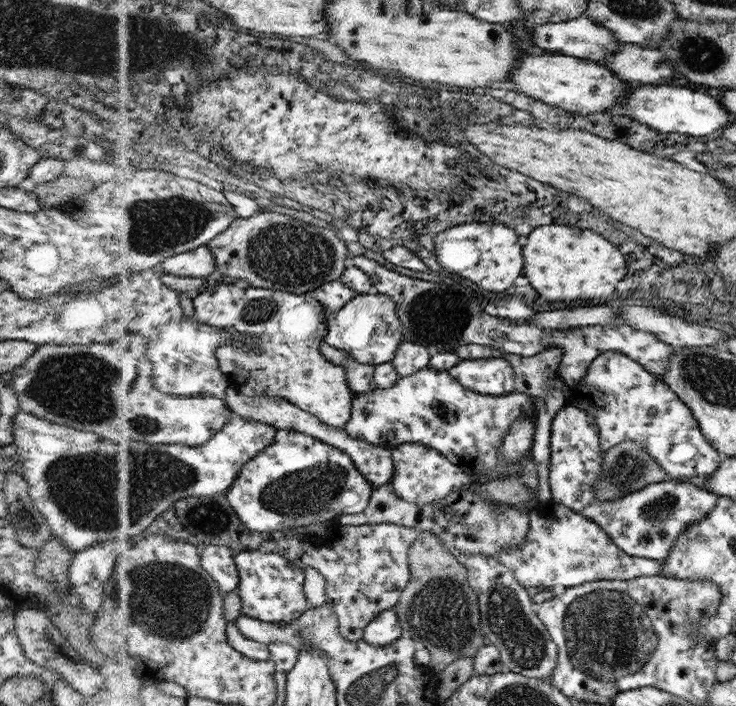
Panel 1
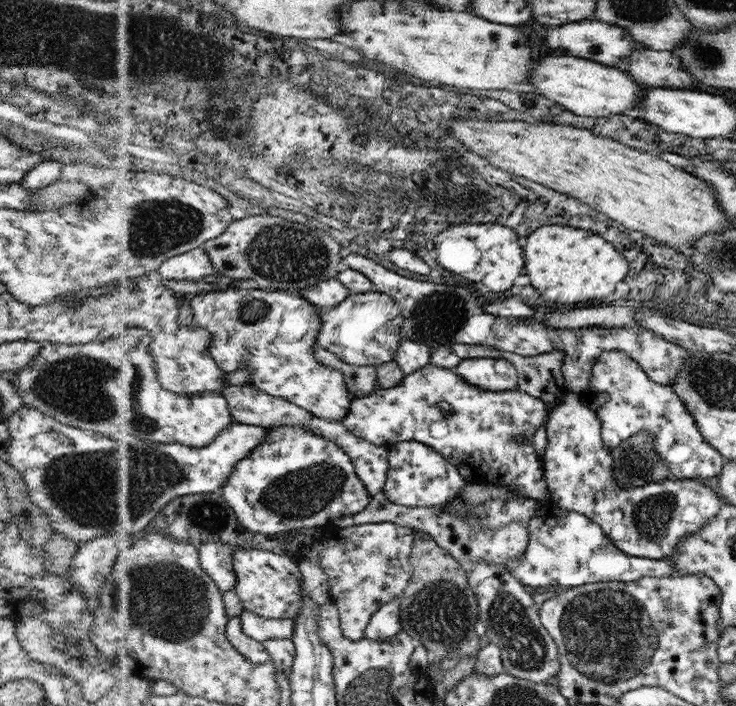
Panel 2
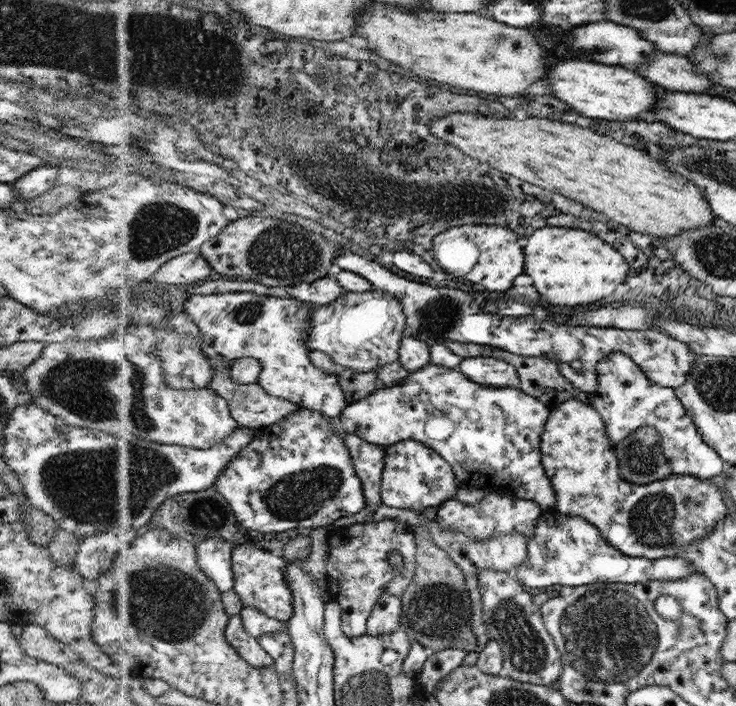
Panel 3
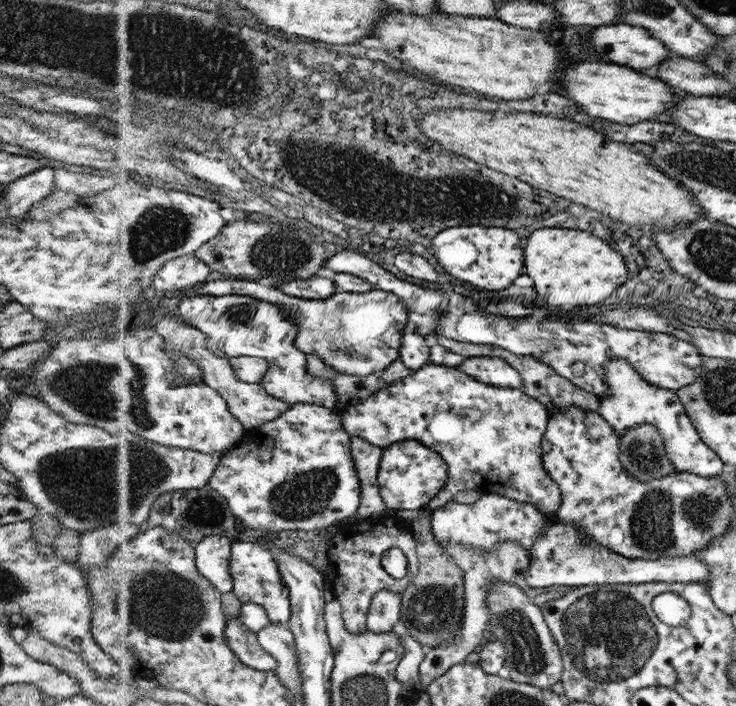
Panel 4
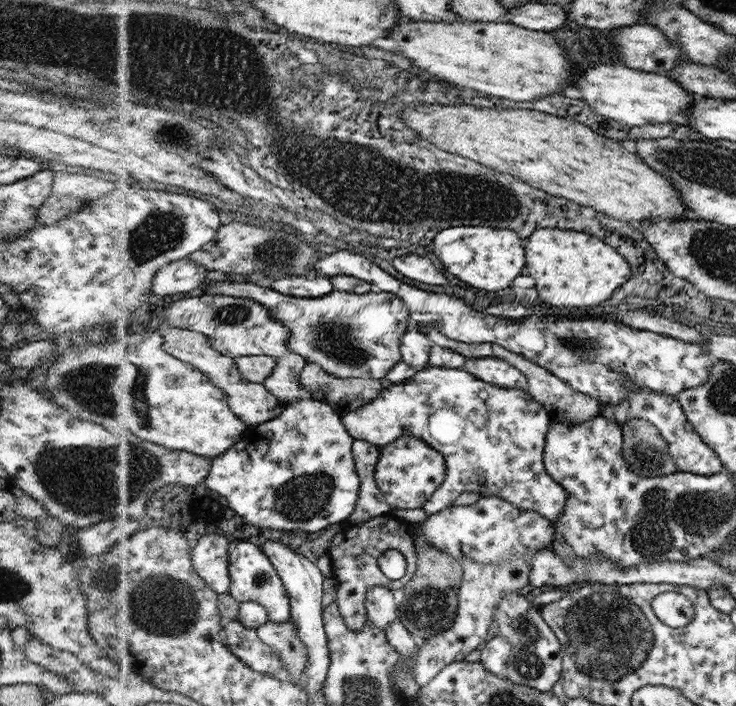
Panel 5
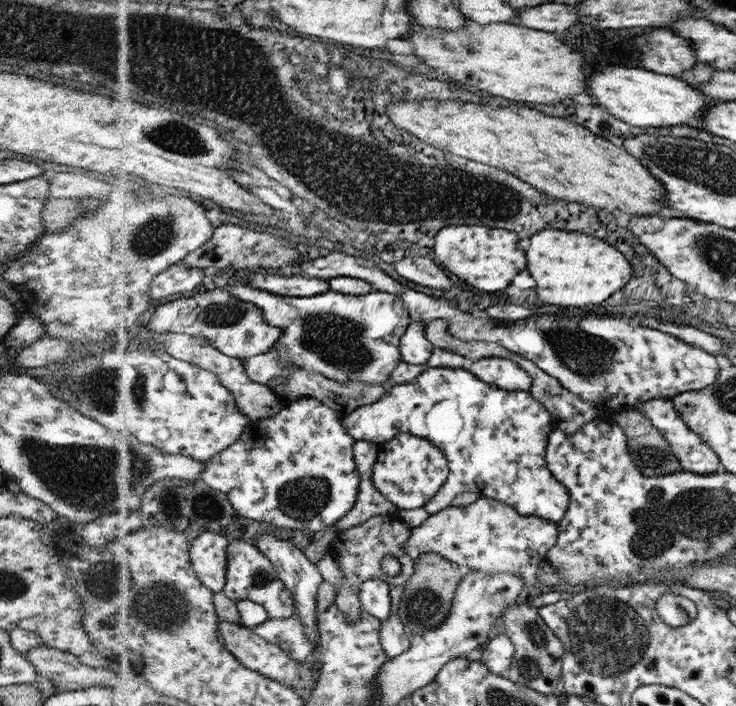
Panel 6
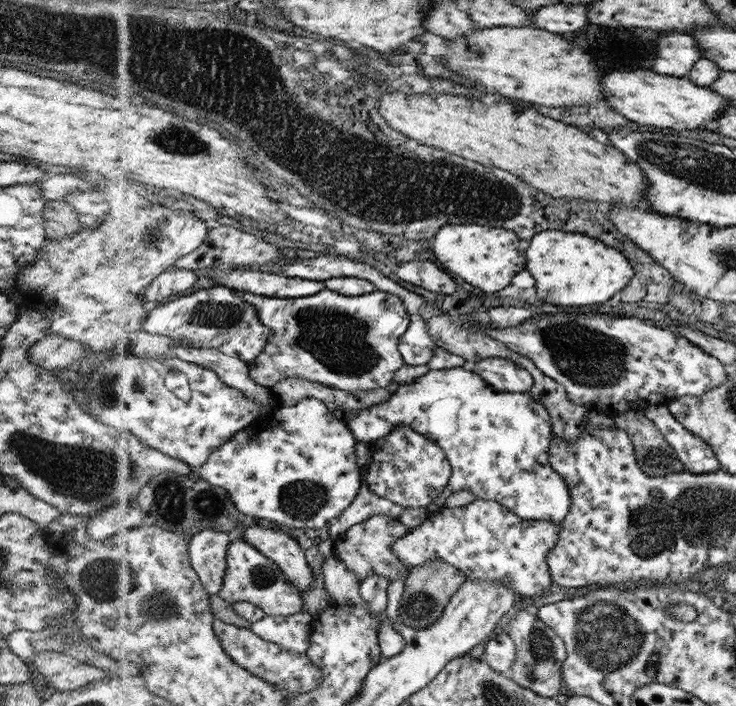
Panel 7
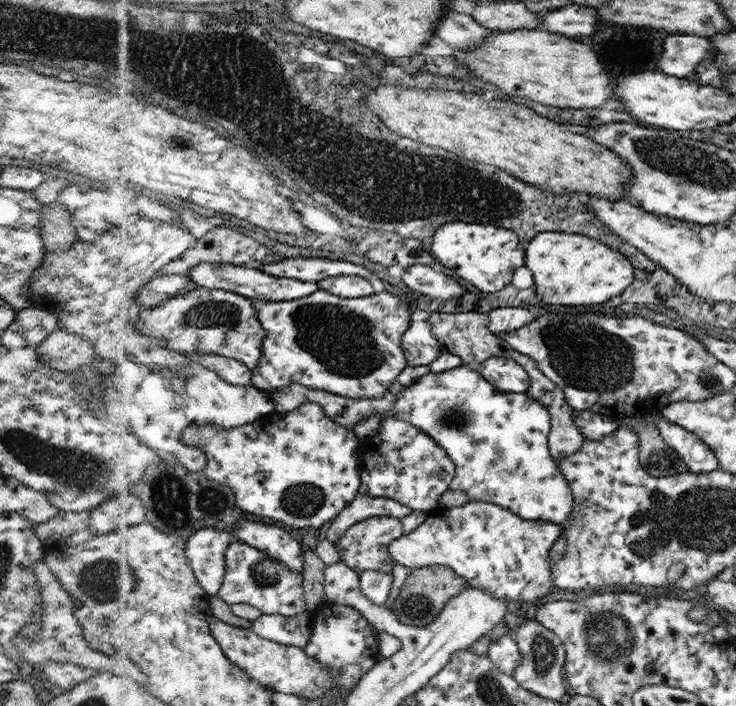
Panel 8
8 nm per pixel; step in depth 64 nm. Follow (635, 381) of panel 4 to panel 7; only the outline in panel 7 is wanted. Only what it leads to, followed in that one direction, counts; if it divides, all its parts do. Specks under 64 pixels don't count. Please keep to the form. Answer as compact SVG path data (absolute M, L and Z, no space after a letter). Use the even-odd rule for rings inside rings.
M649 404L643 414L662 434L685 470L697 474L720 470L720 464L709 446L695 433L685 430L669 413L667 404Z

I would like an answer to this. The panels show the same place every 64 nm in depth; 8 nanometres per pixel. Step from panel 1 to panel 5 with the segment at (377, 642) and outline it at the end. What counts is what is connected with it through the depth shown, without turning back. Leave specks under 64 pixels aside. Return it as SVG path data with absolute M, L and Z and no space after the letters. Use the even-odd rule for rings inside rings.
M384 586L369 587L366 594L367 620L381 630L396 620L396 608L391 589Z

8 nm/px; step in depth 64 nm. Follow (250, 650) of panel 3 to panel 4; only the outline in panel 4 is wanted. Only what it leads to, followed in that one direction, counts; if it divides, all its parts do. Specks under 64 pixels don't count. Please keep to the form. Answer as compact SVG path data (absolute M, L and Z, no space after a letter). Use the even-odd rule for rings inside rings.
M239 618L230 619L226 628L228 645L236 652L241 662L259 671L276 671L279 662L264 649L258 633L249 630Z

